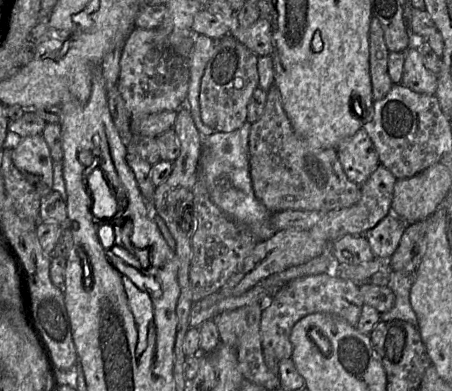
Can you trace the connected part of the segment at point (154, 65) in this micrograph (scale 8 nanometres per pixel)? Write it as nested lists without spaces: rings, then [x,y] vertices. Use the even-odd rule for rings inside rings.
[[[134,27],[125,41],[120,59],[118,91],[129,112],[130,137],[126,145],[126,161],[132,169],[138,187],[147,202],[154,203],[155,186],[151,180],[152,165],[140,156],[137,141],[138,127],[146,116],[161,111],[178,111],[187,104],[190,82],[188,57],[176,53],[171,47],[166,32],[160,27],[142,29]]]

